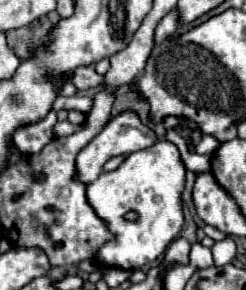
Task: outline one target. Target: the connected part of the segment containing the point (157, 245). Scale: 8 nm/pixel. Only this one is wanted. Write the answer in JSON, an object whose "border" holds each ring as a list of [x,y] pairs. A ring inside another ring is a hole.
{"border":[[[157,141],[149,149],[131,153],[119,169],[101,173],[101,177],[87,187],[87,201],[111,231],[111,239],[95,251],[95,263],[103,269],[135,271],[163,255],[183,227],[183,183],[185,165],[177,147],[169,141]],[[127,211],[139,211],[139,219],[125,221],[123,215]]]}

